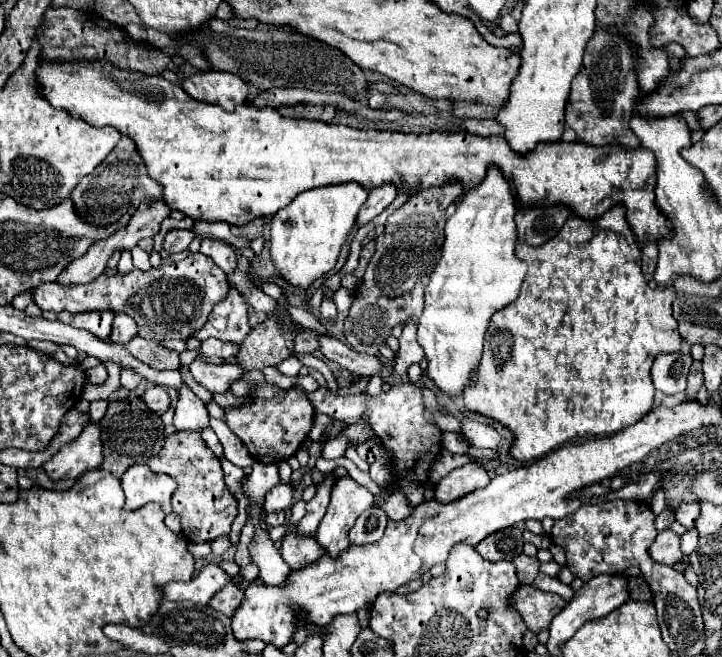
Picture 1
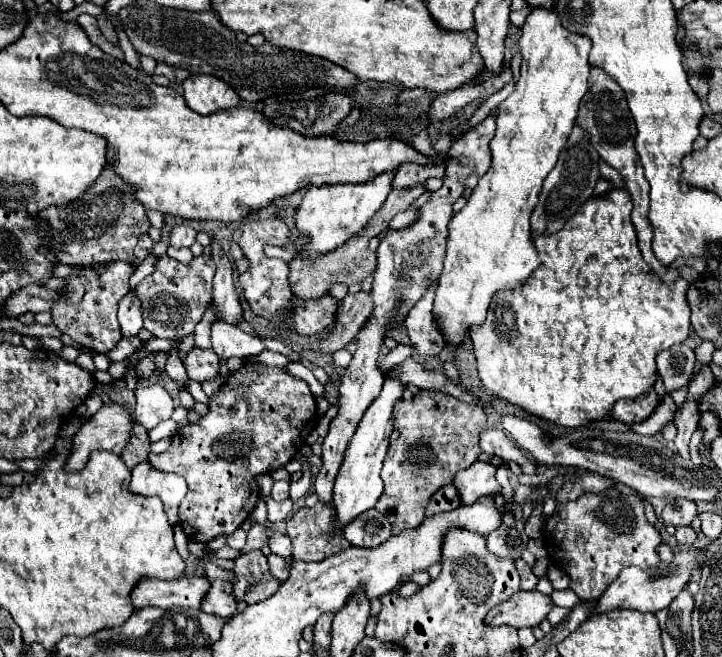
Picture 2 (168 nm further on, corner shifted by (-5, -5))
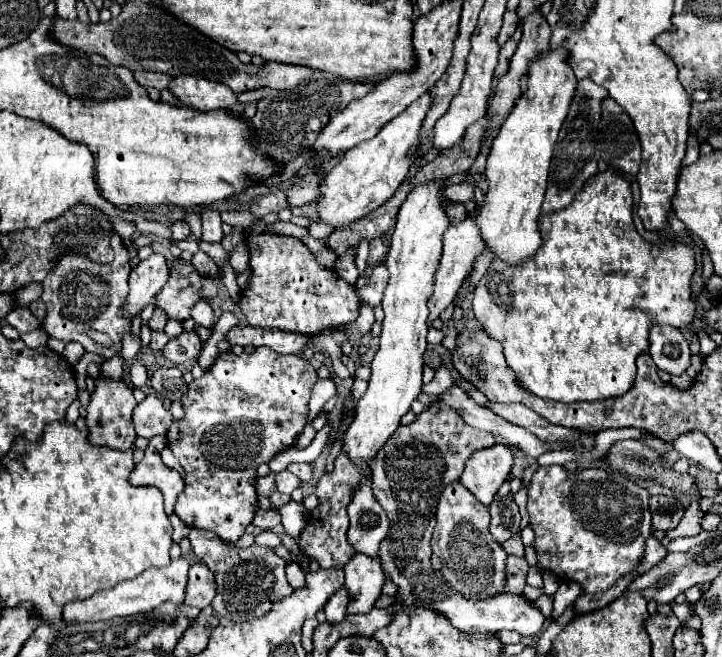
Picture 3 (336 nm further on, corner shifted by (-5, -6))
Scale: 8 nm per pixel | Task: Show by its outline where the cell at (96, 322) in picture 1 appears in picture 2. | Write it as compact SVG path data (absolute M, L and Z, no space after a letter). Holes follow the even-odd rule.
M124 260L104 264L102 272L96 272L92 266L84 266L78 274L66 278L62 290L68 292L68 300L56 300L56 306L52 306L50 310L54 326L84 348L90 348L100 354L110 352L112 348L116 348L118 340L122 338L116 320L116 308L122 296L130 290L128 280L132 274L134 274L134 266Z

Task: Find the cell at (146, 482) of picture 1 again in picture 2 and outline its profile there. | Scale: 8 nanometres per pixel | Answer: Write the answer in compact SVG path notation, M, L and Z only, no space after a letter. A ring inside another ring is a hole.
M144 462L132 470L130 490L134 494L160 496L160 500L164 502L168 522L172 526L178 522L178 504L186 496L186 480L182 476L160 472L148 462Z

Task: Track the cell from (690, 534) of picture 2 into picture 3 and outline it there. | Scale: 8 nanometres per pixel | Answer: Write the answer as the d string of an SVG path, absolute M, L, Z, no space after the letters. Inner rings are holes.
M694 501L690 507L686 507L686 513L684 513L680 525L676 529L668 531L668 537L670 539L676 539L676 537L694 537L694 535L698 535L702 531L702 527L700 527L702 515L704 513L700 511L698 501Z

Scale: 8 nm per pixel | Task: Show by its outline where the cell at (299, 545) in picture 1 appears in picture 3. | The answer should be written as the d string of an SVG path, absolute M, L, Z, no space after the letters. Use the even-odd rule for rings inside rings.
M340 453L334 461L334 471L326 471L318 485L316 485L316 495L318 495L318 507L310 513L310 521L304 525L304 529L300 531L298 537L298 547L304 555L308 555L310 559L316 559L320 567L328 569L334 565L346 565L352 555L356 553L352 549L352 545L346 541L346 531L348 531L348 503L350 503L350 493L348 489L352 489L352 485L356 483L358 477L358 469L356 465L352 465L348 461L348 457L344 457L344 453Z

